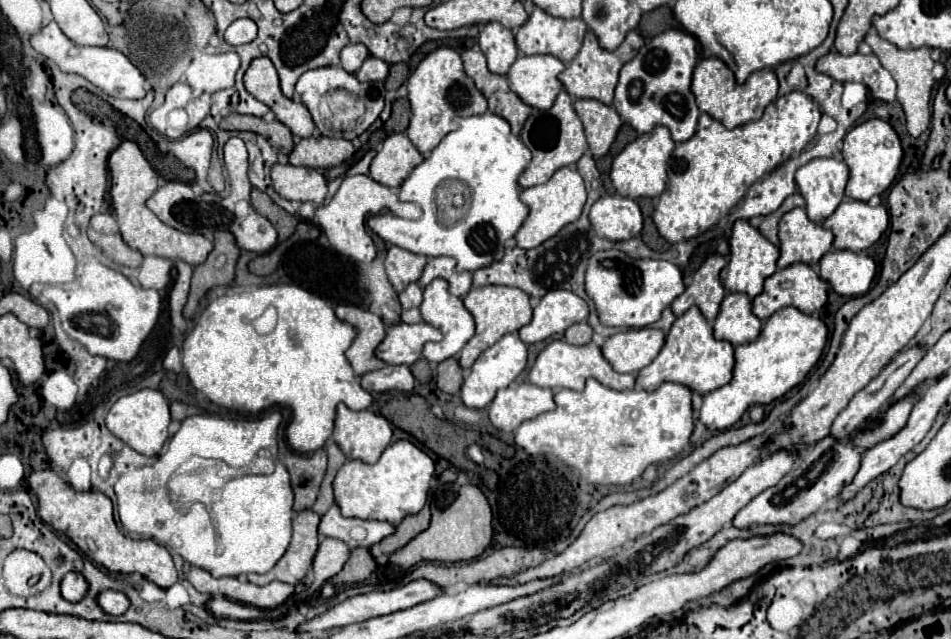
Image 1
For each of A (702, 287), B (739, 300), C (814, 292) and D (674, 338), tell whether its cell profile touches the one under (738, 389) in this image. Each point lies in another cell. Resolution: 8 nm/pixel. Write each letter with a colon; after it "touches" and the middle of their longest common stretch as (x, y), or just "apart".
A: apart
B: touches (753, 340)
C: touches (793, 307)
D: touches (732, 374)

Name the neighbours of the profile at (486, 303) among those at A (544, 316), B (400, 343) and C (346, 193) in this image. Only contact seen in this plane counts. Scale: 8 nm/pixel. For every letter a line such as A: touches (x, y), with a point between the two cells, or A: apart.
A: touches (530, 319)
B: apart
C: apart

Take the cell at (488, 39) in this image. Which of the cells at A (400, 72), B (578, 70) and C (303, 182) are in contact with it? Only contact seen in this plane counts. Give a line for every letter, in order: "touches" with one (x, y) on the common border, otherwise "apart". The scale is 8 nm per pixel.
A: apart
B: apart
C: apart

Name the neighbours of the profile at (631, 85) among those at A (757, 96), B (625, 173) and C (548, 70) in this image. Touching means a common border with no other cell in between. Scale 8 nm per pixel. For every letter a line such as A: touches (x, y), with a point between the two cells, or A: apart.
A: touches (690, 86)
B: touches (665, 127)
C: apart

